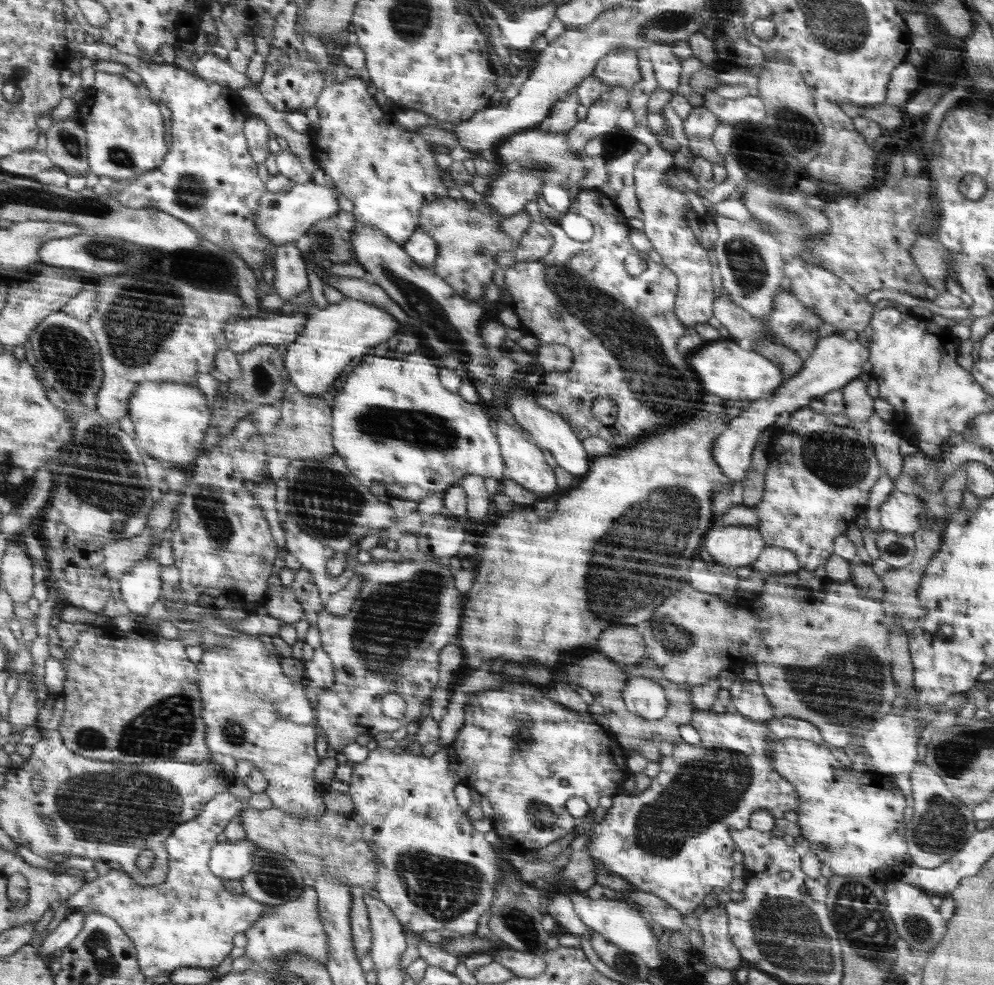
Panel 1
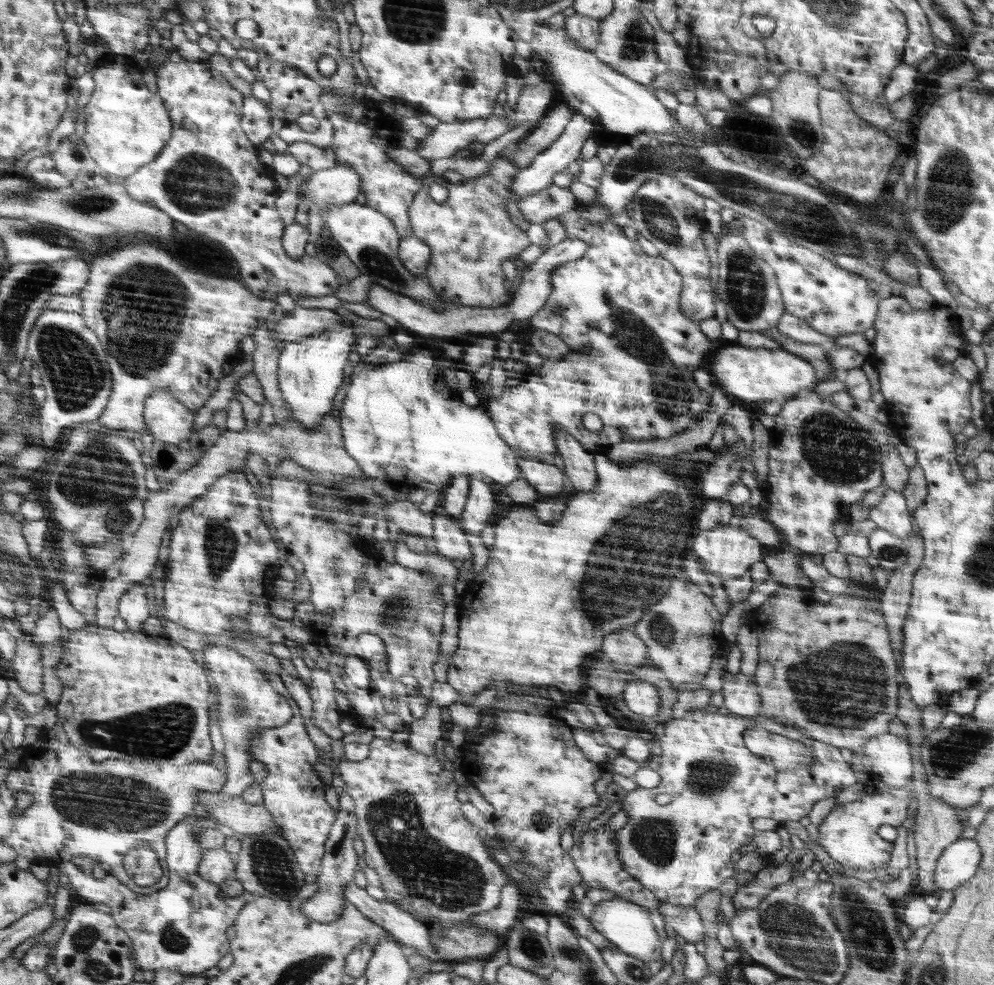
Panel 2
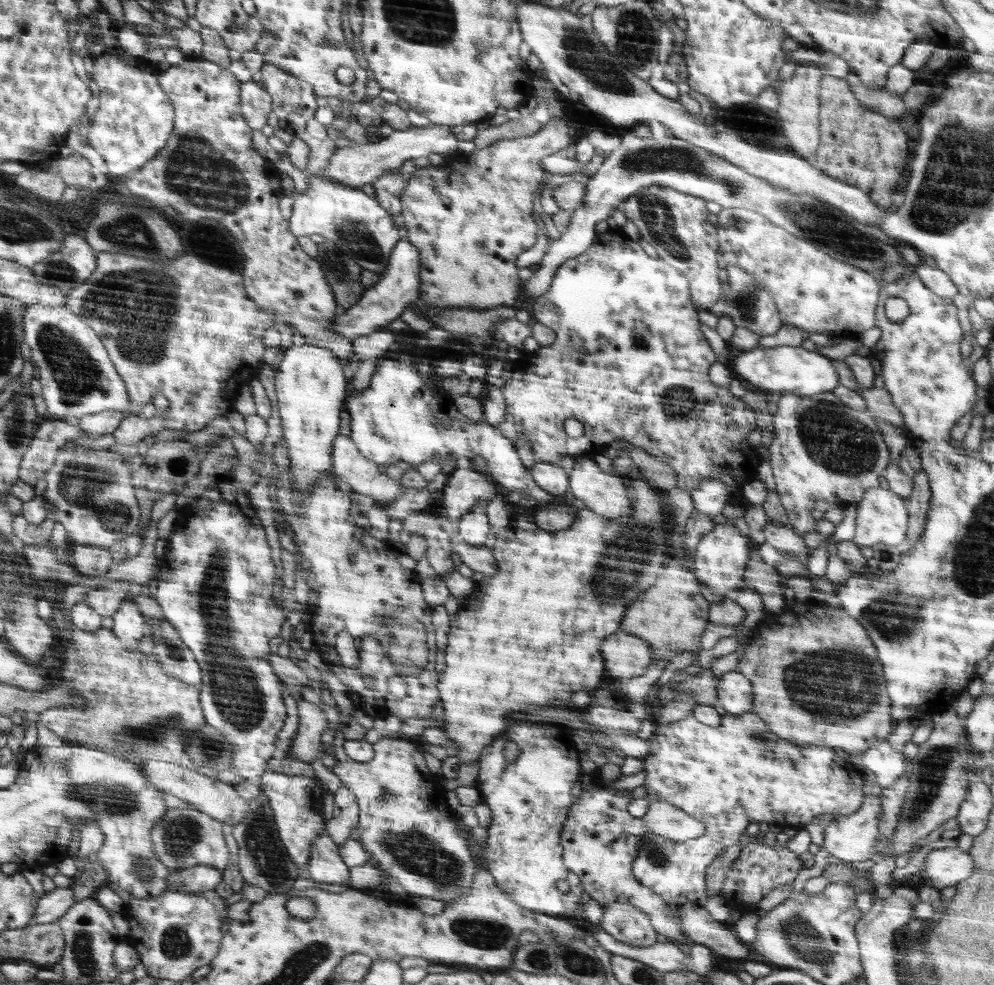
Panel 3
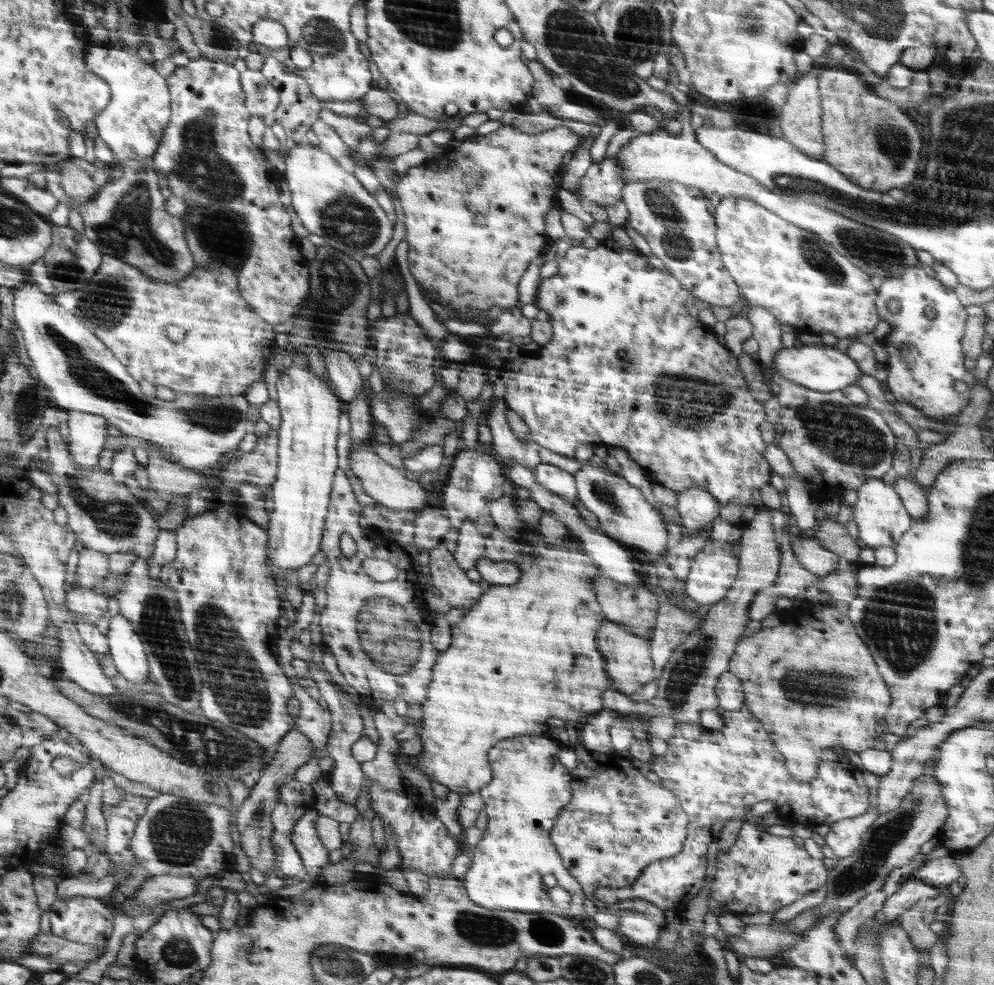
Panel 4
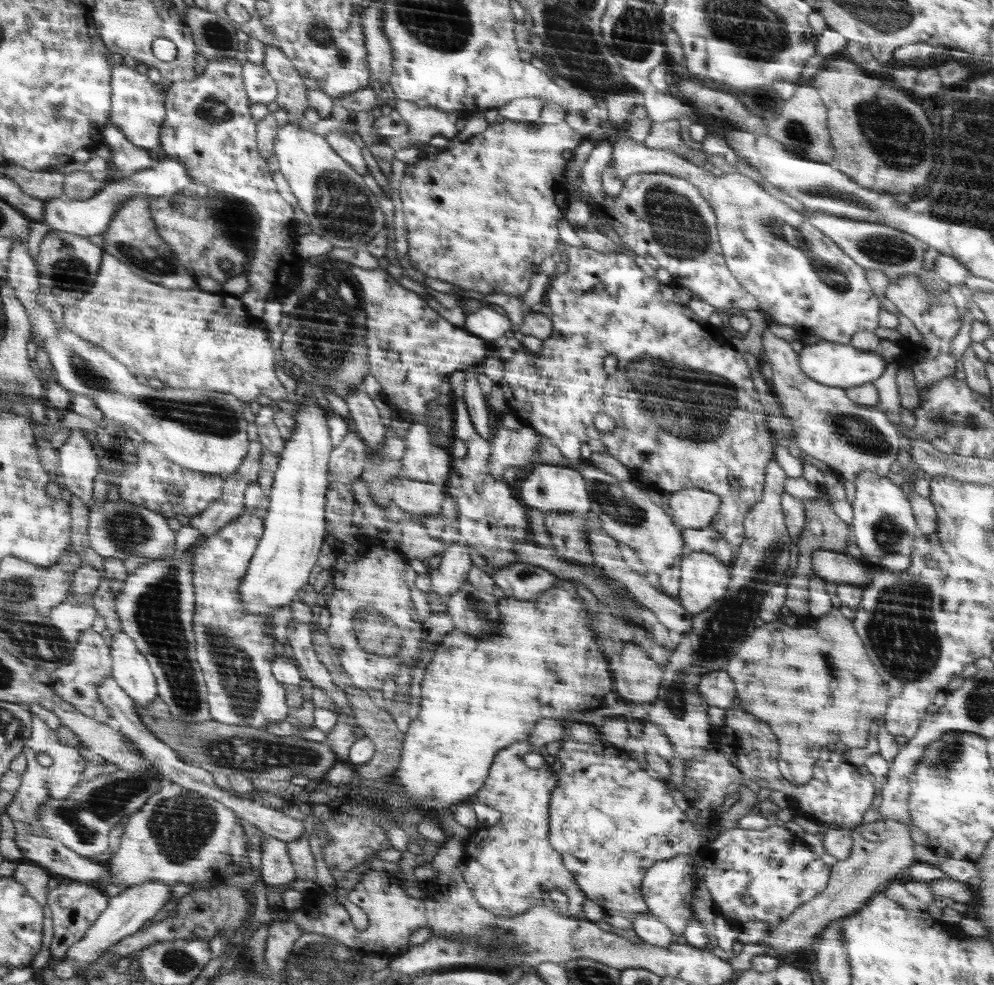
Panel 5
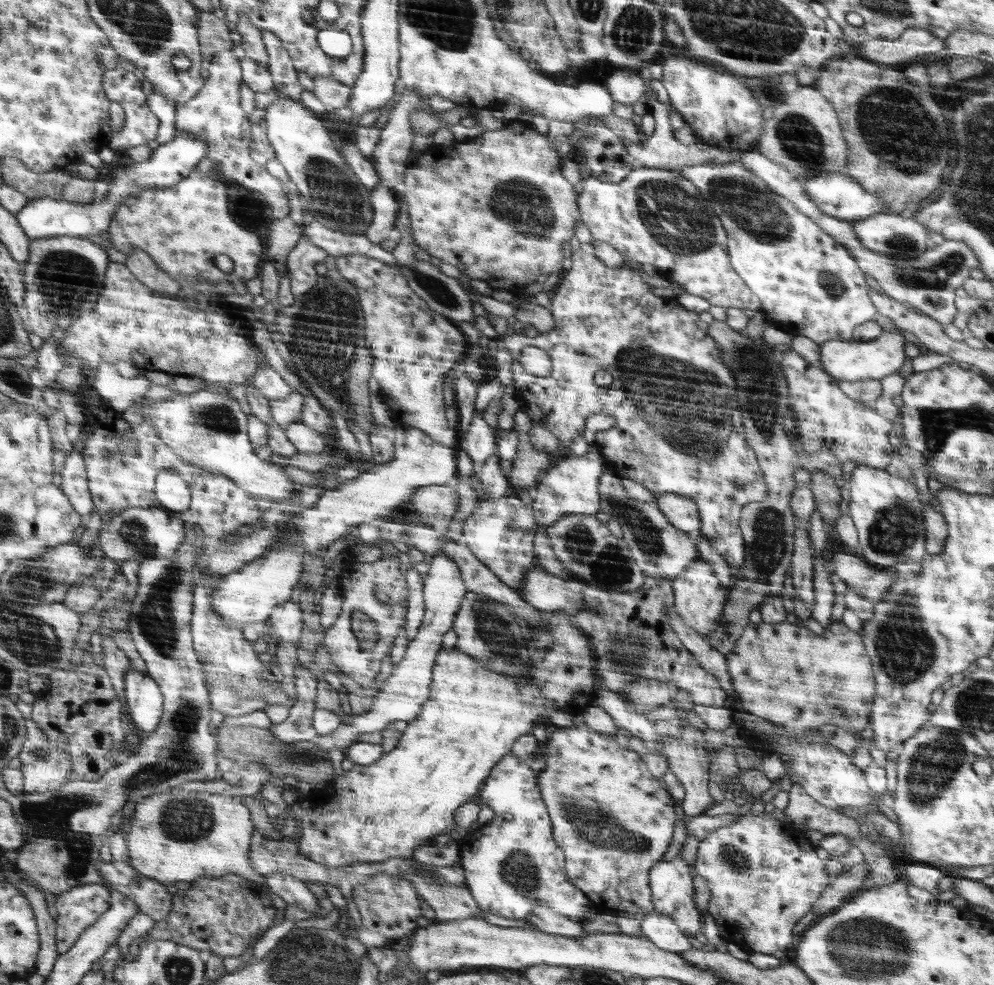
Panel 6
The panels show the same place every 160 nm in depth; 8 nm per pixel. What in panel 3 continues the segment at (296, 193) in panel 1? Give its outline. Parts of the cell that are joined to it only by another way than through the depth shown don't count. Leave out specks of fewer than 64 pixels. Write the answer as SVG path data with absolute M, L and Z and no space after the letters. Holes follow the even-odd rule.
M430 123L427 127L414 127L406 130L395 130L389 136L373 143L356 144L336 149L329 163L321 170L321 174L352 188L360 188L364 184L373 183L380 175L402 167L405 160L430 156L430 154L451 154L457 152L458 140L450 127Z

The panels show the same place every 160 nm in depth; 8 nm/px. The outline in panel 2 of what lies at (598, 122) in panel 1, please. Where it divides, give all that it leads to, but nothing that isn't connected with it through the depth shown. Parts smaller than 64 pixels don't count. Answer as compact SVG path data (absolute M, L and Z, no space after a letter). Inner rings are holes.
M576 112L573 118L569 120L569 124L565 128L565 131L562 132L560 138L558 138L552 146L539 152L528 167L520 169L517 172L512 184L514 195L520 197L520 199L526 198L552 185L552 177L555 174L565 172L568 164L572 164L577 158L581 159L581 150L584 143L590 136L598 134L596 130L597 125L597 121L596 124L592 124L590 118L586 118L586 116L582 115L580 112ZM576 114L578 114L578 116L576 116Z

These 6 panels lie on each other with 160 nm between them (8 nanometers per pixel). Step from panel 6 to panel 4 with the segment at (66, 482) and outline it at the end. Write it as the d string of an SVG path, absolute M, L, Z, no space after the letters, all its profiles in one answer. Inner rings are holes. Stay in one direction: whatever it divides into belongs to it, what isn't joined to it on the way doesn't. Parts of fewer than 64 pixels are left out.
M68 411L69 439L67 447L81 473L88 474L98 466L99 456L107 437L109 422L100 415L87 412Z

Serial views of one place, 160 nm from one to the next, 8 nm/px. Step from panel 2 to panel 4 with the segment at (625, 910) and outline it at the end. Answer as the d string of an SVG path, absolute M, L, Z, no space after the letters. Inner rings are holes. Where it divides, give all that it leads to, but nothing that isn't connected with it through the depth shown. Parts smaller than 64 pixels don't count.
M636 911L618 913L619 926L615 932L622 935L626 941L637 946L647 947L659 940L662 926L652 922L650 916Z

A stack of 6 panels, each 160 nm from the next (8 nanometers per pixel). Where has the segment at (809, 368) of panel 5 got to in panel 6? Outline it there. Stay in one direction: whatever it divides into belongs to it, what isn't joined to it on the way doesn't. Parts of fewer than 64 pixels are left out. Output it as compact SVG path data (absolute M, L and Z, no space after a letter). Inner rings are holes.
M883 331L880 338L872 341L842 341L828 340L820 343L820 360L821 369L826 375L835 380L880 380L897 370L903 365L906 358L904 354L904 341L901 334L896 331Z

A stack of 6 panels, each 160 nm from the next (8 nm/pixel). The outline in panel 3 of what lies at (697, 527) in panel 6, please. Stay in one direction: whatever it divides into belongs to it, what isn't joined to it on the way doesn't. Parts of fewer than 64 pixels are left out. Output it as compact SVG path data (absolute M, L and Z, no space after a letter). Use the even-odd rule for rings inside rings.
M706 479L690 492L694 508L698 513L720 518L724 506L729 502L729 494L721 480Z

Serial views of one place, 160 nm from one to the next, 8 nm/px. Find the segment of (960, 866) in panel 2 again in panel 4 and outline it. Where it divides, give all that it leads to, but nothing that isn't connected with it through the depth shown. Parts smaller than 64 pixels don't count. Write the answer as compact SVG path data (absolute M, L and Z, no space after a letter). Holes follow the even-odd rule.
M949 854L927 861L919 869L913 871L909 878L932 886L954 890L955 881L960 876L960 872L959 862Z

